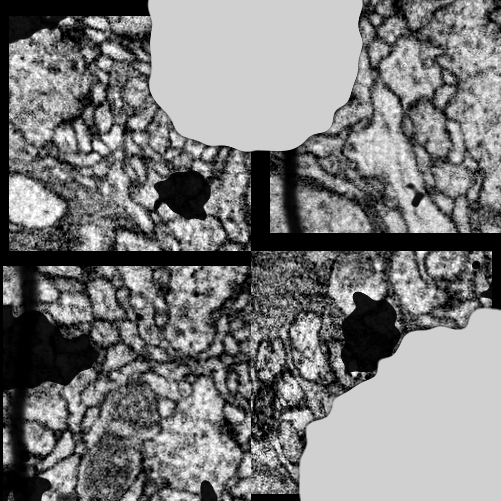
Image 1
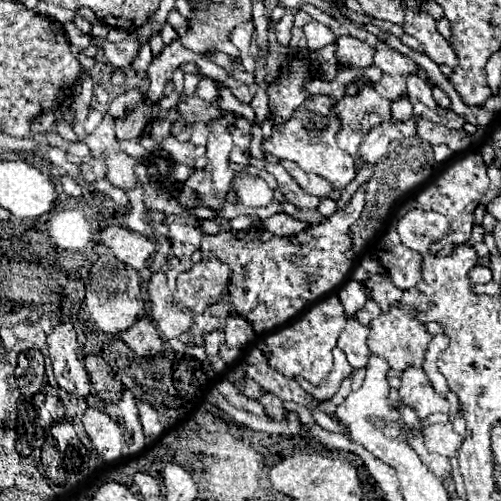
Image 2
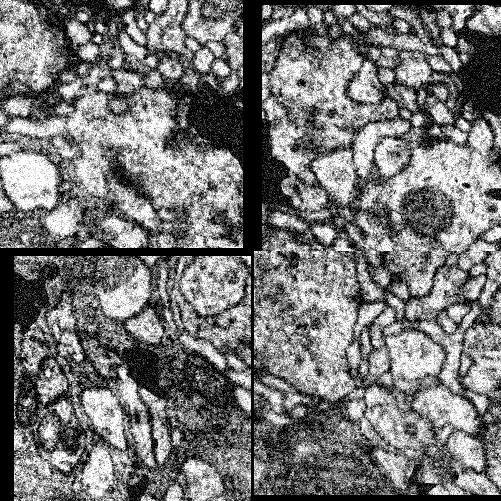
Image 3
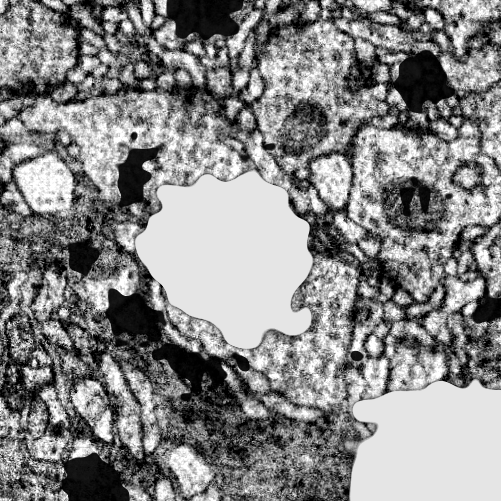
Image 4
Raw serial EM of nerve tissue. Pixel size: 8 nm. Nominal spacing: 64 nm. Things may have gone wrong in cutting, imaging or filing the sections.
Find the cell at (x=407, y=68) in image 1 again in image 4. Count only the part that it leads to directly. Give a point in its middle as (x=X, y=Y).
(x=415, y=368)

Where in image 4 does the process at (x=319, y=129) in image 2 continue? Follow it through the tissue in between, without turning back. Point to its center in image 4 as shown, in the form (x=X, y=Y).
(x=331, y=173)

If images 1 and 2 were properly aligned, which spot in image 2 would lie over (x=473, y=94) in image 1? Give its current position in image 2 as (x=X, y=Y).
(x=460, y=353)

